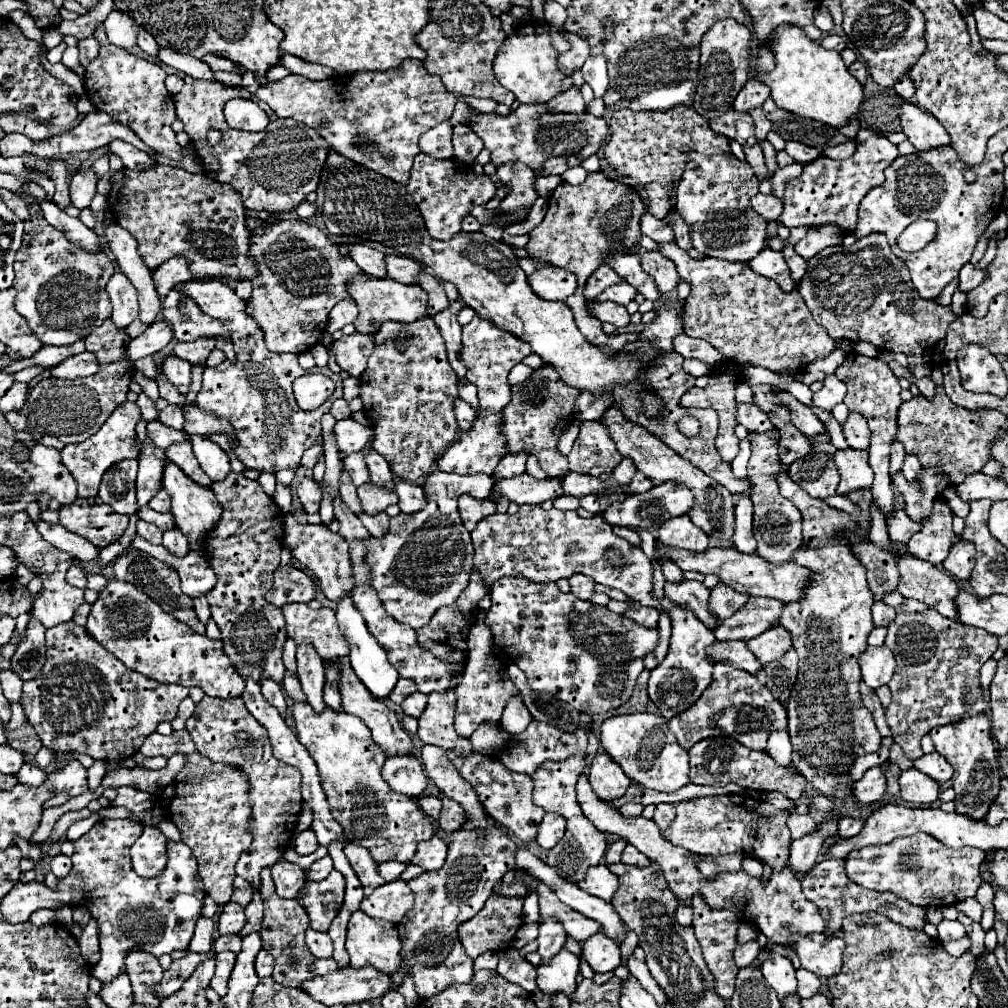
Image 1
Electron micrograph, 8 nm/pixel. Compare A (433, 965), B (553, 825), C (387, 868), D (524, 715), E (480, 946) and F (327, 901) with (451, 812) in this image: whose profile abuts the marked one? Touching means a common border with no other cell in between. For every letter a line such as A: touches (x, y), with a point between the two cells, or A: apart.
A: touches (462, 808)
B: apart
C: apart
D: apart
E: apart
F: apart

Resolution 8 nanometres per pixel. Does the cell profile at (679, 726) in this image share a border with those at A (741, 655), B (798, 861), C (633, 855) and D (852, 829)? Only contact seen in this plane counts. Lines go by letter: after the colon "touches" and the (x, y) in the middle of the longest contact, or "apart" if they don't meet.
A: touches (735, 667)
B: apart
C: apart
D: apart

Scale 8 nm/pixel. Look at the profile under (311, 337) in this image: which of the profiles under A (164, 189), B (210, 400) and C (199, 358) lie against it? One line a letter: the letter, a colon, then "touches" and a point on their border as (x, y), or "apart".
A: touches (249, 250)
B: touches (263, 334)
C: apart

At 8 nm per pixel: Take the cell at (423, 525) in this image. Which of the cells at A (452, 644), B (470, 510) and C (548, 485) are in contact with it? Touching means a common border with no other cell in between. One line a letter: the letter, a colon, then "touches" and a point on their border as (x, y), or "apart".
A: touches (447, 604)
B: touches (458, 509)
C: touches (491, 488)

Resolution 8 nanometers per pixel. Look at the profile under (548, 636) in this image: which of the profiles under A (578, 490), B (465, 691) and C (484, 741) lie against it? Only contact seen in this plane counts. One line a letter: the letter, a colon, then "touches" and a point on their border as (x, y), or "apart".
A: apart
B: touches (490, 632)
C: touches (586, 712)

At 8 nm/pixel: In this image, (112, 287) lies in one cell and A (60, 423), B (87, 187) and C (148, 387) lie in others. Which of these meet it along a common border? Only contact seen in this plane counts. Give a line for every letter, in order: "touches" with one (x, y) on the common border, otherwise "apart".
A: touches (115, 324)
B: apart
C: apart

